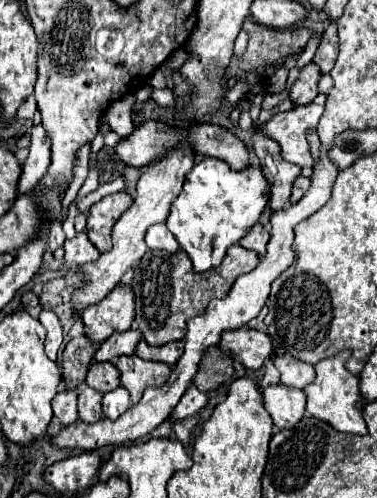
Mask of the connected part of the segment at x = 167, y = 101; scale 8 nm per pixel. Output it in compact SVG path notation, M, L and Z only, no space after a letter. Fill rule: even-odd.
M151 89L151 99L161 105L161 107L171 107L173 105L173 93L171 89Z

